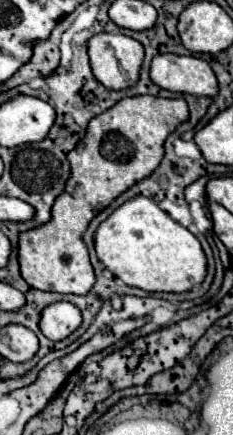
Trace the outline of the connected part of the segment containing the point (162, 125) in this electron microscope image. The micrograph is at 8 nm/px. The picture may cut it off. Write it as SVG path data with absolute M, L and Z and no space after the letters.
M145 94L145 96L127 96L109 110L105 110L103 114L89 120L85 136L67 154L67 160L71 164L71 176L65 184L63 194L57 196L51 208L51 220L33 230L19 234L19 268L23 280L29 286L37 290L61 292L61 294L87 294L91 290L91 286L95 284L95 274L89 262L87 248L81 240L81 234L85 232L85 228L89 226L91 218L97 212L107 208L119 194L123 194L129 186L133 186L141 178L147 178L159 166L163 158L165 138L177 128L177 124L185 122L187 118L189 118L189 110L183 98L157 98Z

